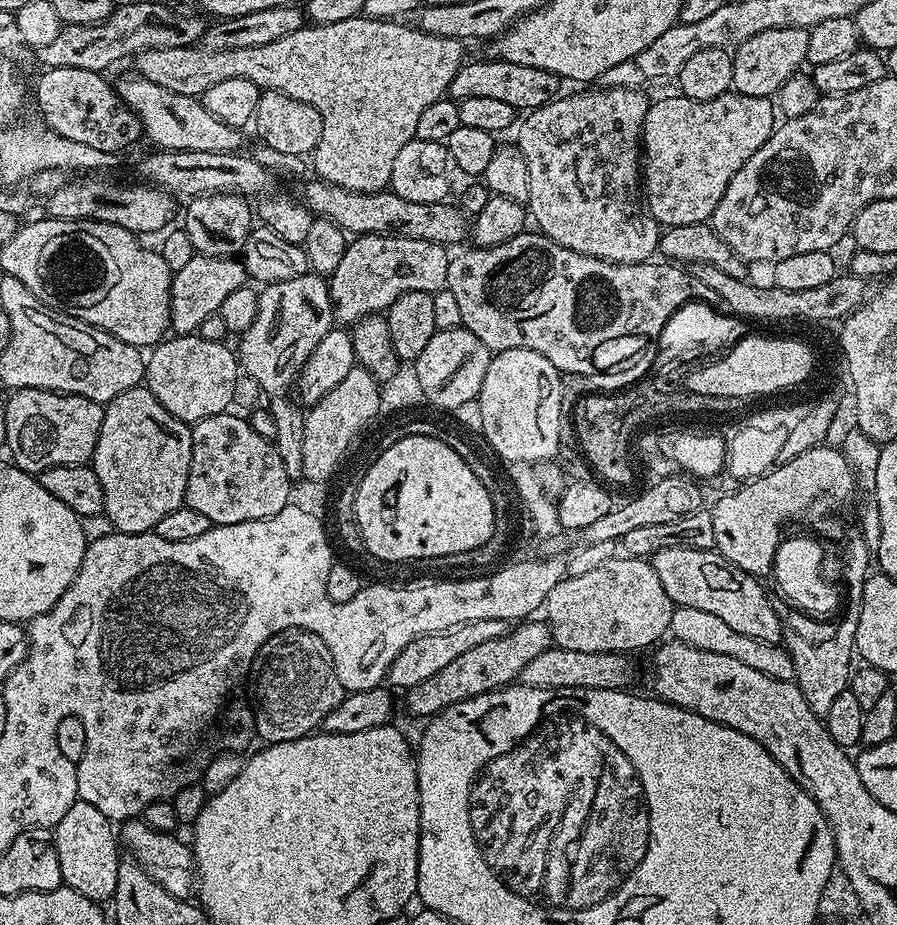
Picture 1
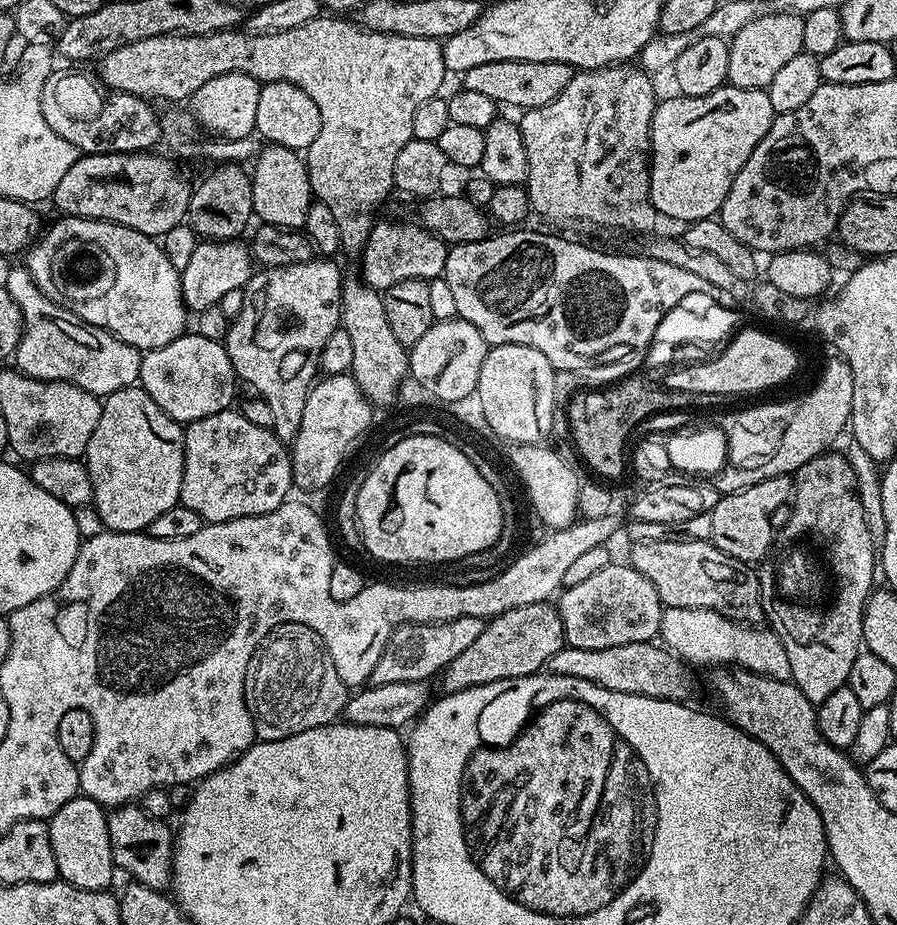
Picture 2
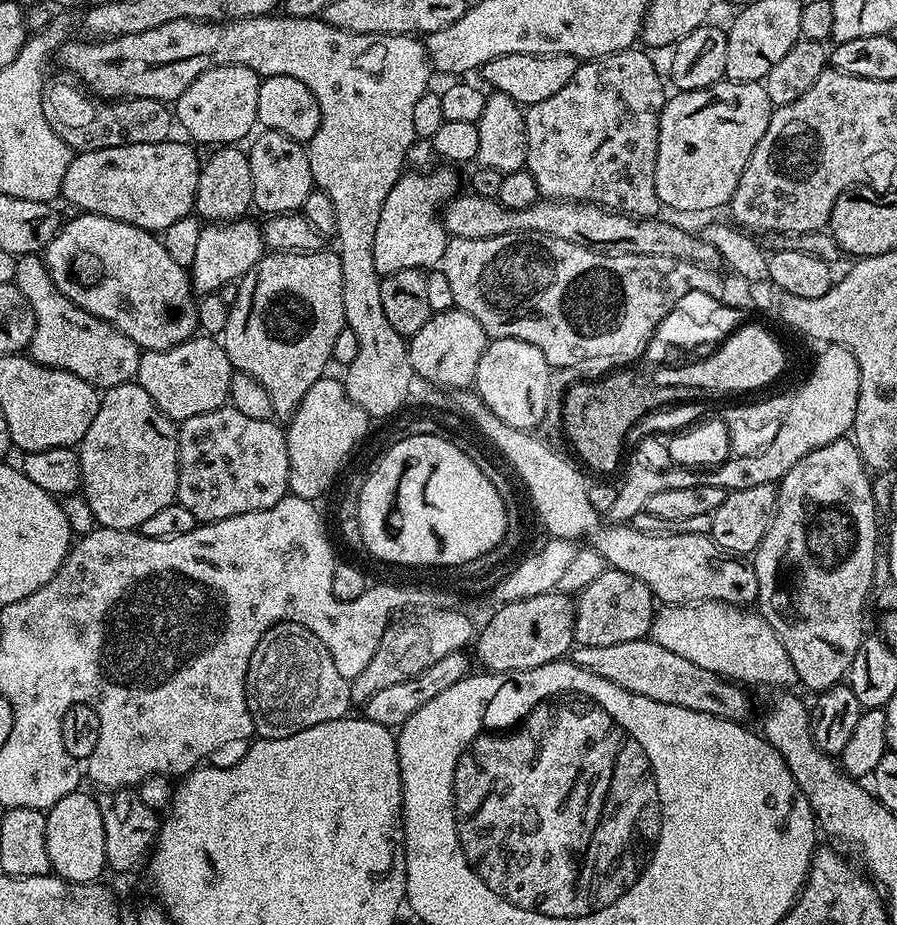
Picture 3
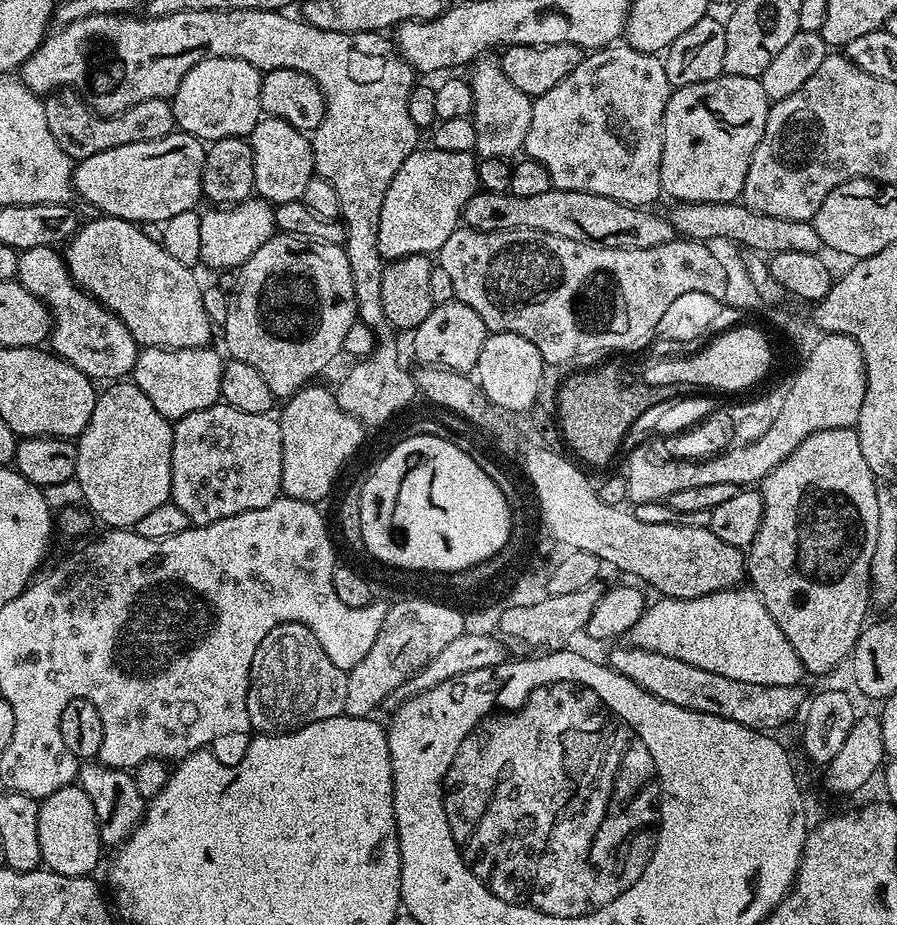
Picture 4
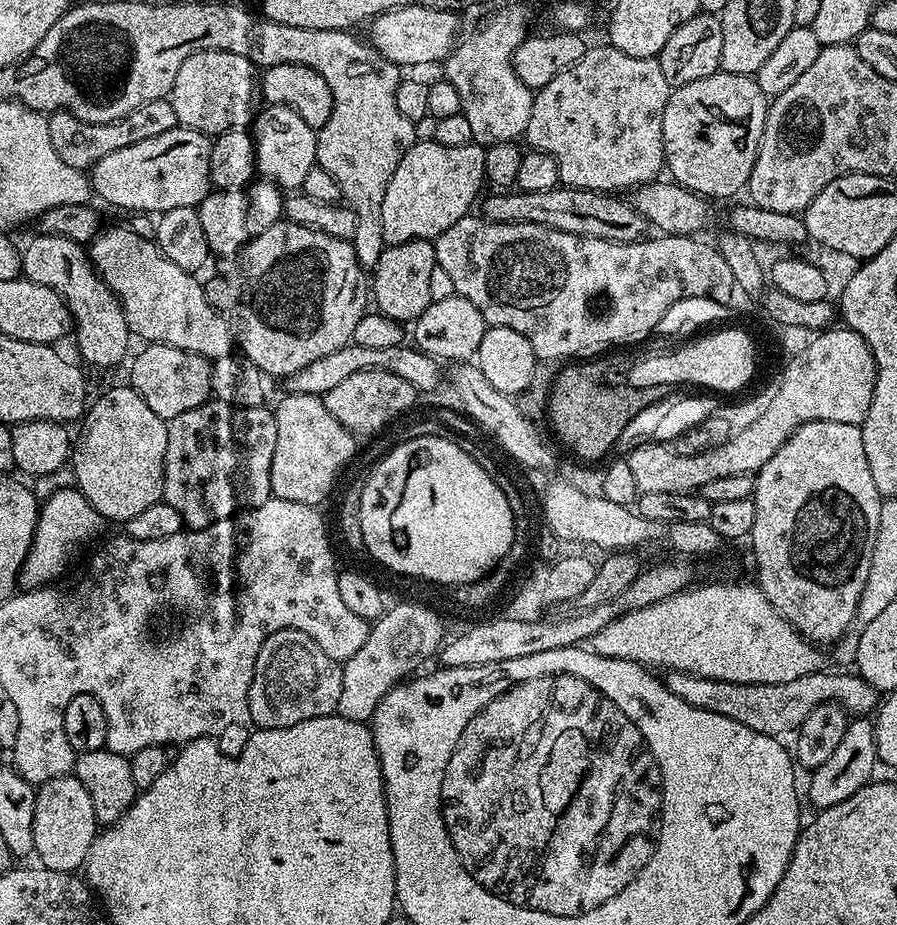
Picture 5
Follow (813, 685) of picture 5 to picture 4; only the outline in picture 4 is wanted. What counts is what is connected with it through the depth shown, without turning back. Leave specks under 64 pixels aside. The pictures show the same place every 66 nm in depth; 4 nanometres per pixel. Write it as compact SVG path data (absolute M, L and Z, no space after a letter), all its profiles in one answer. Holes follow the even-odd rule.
M623 646L616 648L606 657L606 663L618 674L630 678L642 690L670 702L674 706L682 706L686 710L714 714L718 718L726 718L730 722L738 722L755 732L771 733L772 728L780 728L792 719L801 715L806 704L803 687L762 686L754 682L738 682L734 678L722 678L722 674L713 674L711 670L702 670L698 666L690 666L690 662L681 662L678 658L669 658L666 654L654 654L650 650Z

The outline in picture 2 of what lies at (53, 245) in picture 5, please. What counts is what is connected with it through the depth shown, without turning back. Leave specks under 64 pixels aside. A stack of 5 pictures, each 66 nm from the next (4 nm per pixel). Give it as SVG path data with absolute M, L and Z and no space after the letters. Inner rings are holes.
M13 266L10 278L6 278L6 288L24 315L24 333L14 353L14 364L19 371L39 380L70 382L101 398L131 388L139 381L141 349L122 342L104 328L86 323L61 304L55 304L38 290L27 267Z

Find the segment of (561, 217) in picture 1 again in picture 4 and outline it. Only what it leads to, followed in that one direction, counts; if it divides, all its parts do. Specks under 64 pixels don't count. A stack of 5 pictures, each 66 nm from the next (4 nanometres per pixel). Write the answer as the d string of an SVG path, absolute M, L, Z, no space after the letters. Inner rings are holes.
M627 42L609 44L606 48L598 48L589 51L578 67L558 82L546 94L535 97L532 101L532 113L530 114L530 130L526 130L526 142L523 151L527 159L536 160L542 166L546 166L546 174L550 174L552 187L562 190L578 190L586 194L602 194L602 198L614 198L623 204L632 204L635 208L655 205L656 199L661 199L660 171L662 170L662 150L664 149L664 115L666 114L666 102L674 89L668 83L664 61L659 55L650 52L639 52L629 46Z

